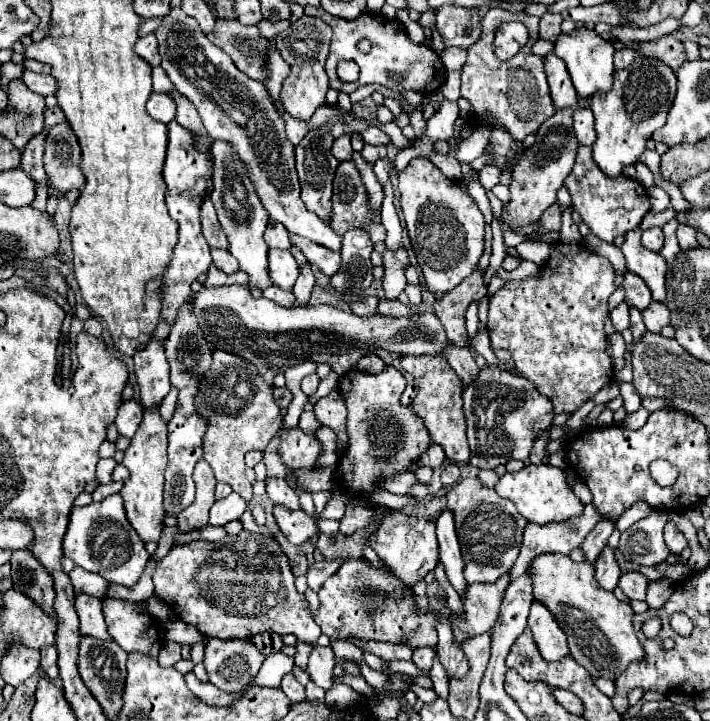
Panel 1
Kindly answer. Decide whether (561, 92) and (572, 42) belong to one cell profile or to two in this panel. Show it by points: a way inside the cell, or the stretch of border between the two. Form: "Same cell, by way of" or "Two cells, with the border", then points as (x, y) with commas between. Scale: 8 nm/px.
Two cells, with the border (553, 53), (556, 54), (558, 58), (564, 60), (564, 62), (566, 63), (566, 68), (570, 73), (572, 84), (576, 89), (579, 99)

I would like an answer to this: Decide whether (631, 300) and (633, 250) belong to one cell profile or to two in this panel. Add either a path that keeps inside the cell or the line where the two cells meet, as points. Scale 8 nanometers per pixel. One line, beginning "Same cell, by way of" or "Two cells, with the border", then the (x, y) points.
Two cells, with the border (628, 271), (636, 274), (637, 277), (641, 278), (641, 281), (645, 282), (645, 285), (648, 285), (648, 288), (651, 290), (653, 301)

